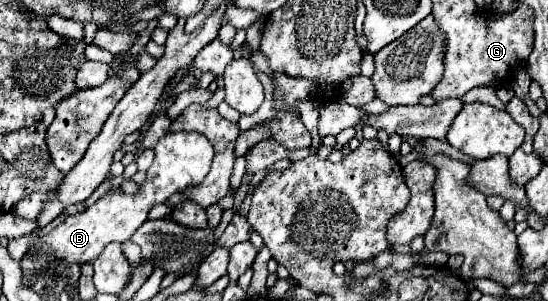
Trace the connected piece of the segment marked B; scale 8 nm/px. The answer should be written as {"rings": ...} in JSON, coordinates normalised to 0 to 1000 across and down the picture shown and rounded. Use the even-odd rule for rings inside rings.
{"rings":[[[359,435],[349,442],[305,442],[290,462],[283,482],[283,535],[268,561],[265,601],[254,615],[254,641],[224,641],[224,635],[199,635],[192,641],[177,674],[159,688],[148,708],[126,714],[108,754],[100,754],[93,774],[64,794],[53,814],[53,834],[38,860],[42,894],[42,940],[53,947],[53,927],[68,907],[75,907],[86,887],[86,867],[93,854],[108,854],[115,874],[159,874],[177,860],[195,807],[206,801],[235,801],[239,781],[268,734],[268,714],[279,681],[305,674],[305,661],[323,641],[338,635],[345,621],[363,615],[374,581],[381,575],[389,528],[389,488],[385,475]],[[57,854],[68,854],[71,867],[57,867]]]}

